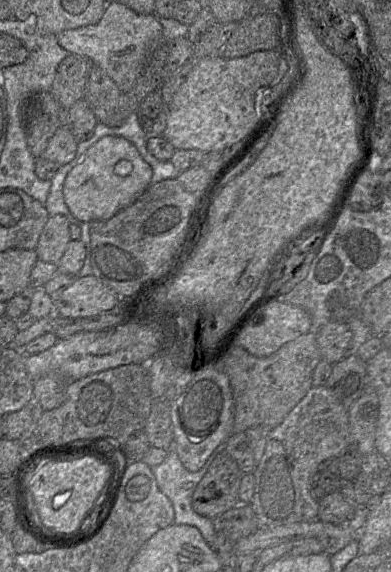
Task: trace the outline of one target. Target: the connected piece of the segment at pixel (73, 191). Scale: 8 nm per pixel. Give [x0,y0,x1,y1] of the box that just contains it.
[63,136,152,222]

